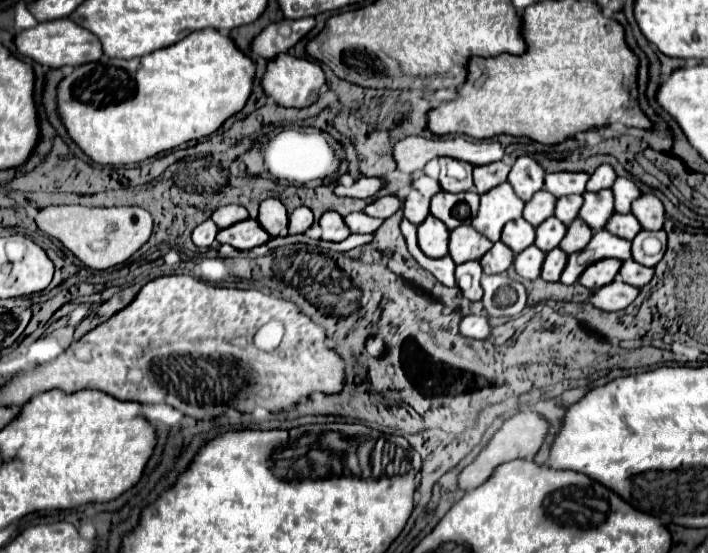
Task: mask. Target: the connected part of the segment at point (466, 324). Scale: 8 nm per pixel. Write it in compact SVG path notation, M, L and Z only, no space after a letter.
M465 316L459 324L459 330L463 336L475 340L487 340L491 336L491 326L485 316Z

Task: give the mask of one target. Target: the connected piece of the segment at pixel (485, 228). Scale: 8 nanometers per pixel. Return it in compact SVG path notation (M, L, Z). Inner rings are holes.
M503 182L501 186L495 186L489 192L481 194L479 210L477 216L471 218L471 226L491 242L497 242L505 222L521 218L523 204L525 202L513 194L513 188Z

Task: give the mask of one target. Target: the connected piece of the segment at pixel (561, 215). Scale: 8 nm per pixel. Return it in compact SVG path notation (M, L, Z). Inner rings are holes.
M573 194L573 196L561 196L555 202L555 216L567 226L569 222L573 222L573 218L577 218L577 210L581 208L581 196Z

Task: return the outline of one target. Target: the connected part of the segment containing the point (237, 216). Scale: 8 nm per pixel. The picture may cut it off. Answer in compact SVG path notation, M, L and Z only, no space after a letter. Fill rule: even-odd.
M229 204L229 206L221 206L217 208L213 214L211 214L211 220L217 222L219 228L227 228L227 226L233 226L235 222L241 222L249 218L247 210L243 206L235 206L235 204Z

